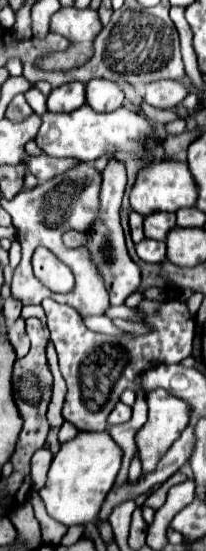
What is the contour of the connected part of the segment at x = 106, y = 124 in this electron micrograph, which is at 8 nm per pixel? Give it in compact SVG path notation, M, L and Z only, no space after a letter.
M83 105L75 109L73 113L45 113L43 125L35 137L35 143L41 147L43 153L51 157L75 157L85 163L91 163L103 155L109 155L111 159L117 157L117 153L127 151L129 145L145 145L145 141L157 139L153 125L139 113L119 107L111 113L97 113L89 105Z

